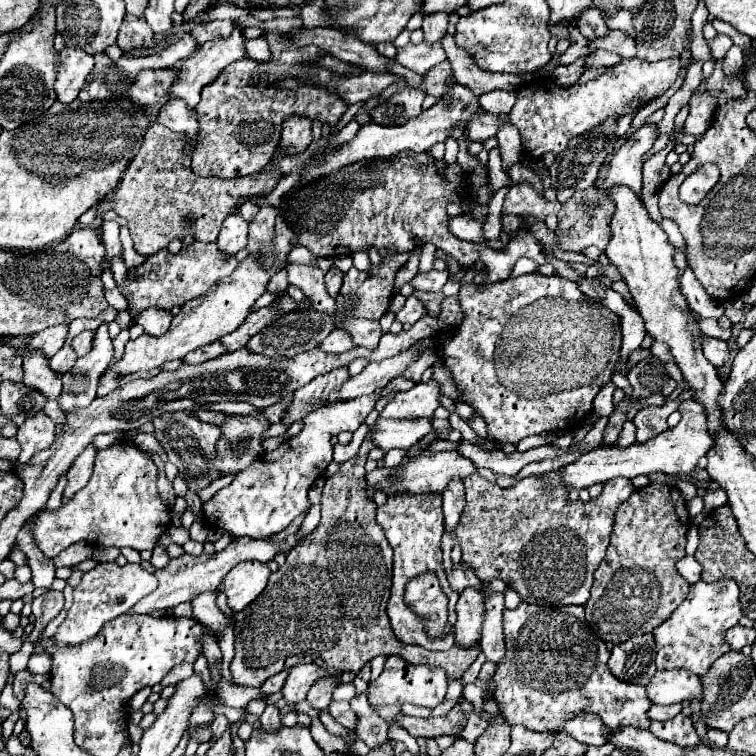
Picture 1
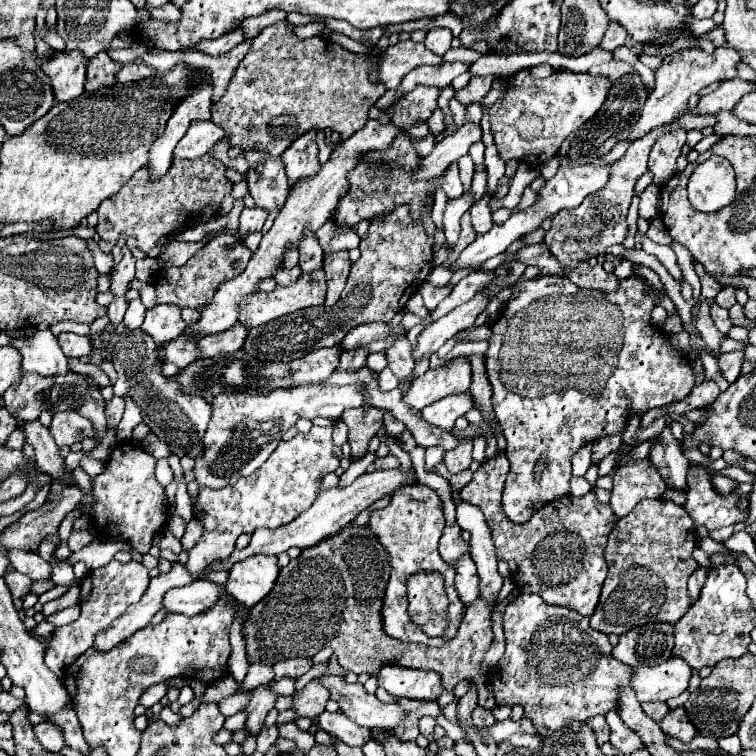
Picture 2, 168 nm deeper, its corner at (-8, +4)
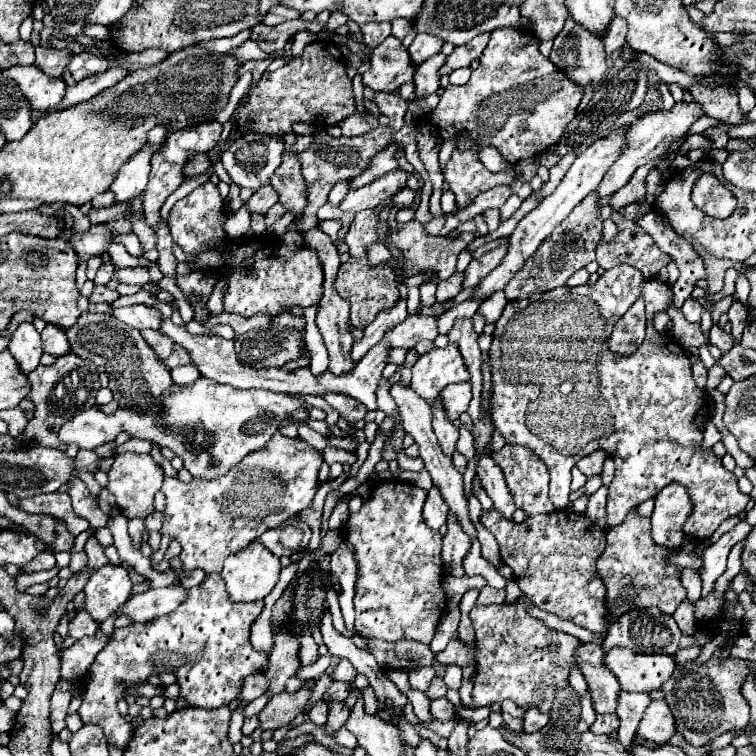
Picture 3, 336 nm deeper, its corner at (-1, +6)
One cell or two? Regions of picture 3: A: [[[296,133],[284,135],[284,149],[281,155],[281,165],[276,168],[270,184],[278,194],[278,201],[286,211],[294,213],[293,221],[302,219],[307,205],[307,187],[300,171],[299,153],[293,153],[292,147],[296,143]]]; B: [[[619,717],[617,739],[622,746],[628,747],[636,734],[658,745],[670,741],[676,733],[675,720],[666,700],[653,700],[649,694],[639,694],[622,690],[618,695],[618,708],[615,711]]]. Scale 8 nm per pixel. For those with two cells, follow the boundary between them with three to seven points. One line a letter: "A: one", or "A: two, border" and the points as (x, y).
A: one
B: two, border (652, 699), (643, 711), (637, 724), (637, 733)

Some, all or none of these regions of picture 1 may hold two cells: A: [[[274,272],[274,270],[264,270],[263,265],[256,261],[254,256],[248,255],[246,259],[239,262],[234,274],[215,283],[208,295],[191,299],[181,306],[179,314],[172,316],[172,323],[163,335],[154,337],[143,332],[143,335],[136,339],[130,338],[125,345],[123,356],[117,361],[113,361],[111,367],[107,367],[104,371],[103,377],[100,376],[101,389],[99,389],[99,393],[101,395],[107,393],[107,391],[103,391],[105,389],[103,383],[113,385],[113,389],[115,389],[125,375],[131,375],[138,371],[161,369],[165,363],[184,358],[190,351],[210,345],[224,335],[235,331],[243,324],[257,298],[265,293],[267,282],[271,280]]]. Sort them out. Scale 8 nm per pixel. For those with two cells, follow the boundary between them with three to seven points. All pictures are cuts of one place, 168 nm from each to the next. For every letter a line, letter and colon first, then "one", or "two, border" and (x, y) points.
A: one

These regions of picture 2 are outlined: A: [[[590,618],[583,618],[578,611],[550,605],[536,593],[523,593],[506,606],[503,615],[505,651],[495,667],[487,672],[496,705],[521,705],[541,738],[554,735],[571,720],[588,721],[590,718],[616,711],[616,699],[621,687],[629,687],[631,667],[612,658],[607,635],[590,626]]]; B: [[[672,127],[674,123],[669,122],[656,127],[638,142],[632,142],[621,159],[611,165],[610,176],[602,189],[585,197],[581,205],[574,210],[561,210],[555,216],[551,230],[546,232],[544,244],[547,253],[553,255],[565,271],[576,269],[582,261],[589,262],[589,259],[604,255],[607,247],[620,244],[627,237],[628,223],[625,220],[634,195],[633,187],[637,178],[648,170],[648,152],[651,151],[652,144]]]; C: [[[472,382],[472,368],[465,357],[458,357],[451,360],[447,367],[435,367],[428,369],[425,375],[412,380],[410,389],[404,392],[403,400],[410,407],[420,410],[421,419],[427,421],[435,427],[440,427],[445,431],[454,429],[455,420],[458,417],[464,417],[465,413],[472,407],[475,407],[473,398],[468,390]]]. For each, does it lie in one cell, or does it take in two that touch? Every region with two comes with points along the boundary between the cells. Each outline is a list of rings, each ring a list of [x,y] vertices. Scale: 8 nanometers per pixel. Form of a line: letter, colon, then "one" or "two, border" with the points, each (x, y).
A: one
B: one
C: two, border (467, 392), (446, 394), (420, 410)

